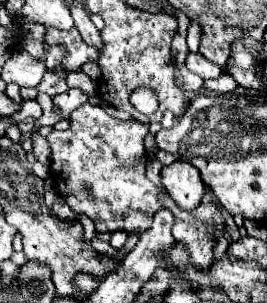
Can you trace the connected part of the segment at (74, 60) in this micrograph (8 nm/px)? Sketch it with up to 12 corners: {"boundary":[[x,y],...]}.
{"boundary":[[46,28],[44,44],[66,50],[62,68],[78,72],[98,60],[98,48],[86,44],[76,28]]}

